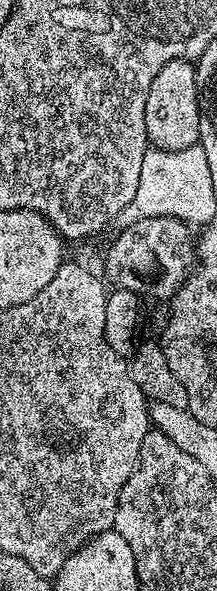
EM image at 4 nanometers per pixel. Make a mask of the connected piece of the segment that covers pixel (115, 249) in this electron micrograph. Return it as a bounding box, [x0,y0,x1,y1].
[104,218,197,298]

